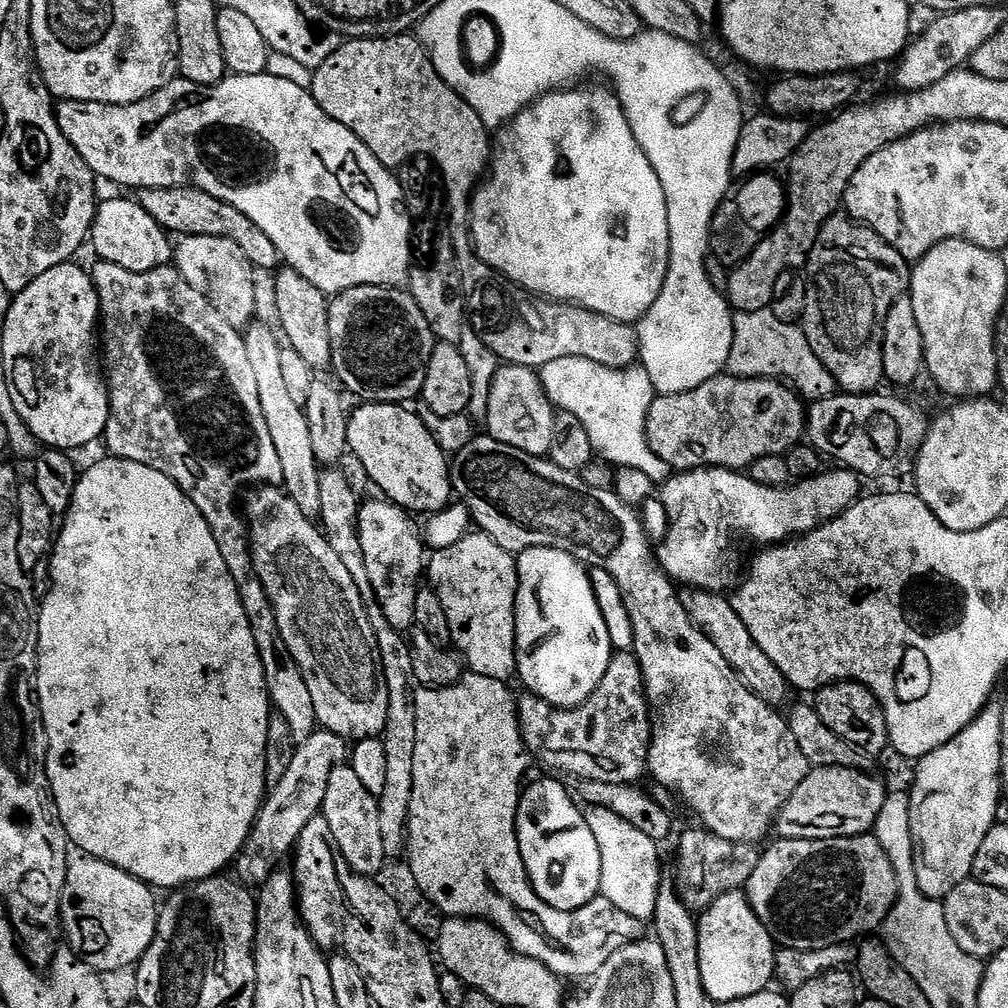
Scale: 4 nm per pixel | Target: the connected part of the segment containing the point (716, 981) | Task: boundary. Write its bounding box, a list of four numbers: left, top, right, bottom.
[698,891,777,1003]

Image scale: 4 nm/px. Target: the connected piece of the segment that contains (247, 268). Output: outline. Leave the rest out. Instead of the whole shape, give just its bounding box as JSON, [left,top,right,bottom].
[178,235,256,331]

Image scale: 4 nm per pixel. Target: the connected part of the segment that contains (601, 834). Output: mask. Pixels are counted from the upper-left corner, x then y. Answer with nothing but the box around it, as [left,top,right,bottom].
[583,805,663,923]

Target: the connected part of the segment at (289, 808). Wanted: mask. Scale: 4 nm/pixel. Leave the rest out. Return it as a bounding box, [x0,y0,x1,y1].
[234,729,349,888]

